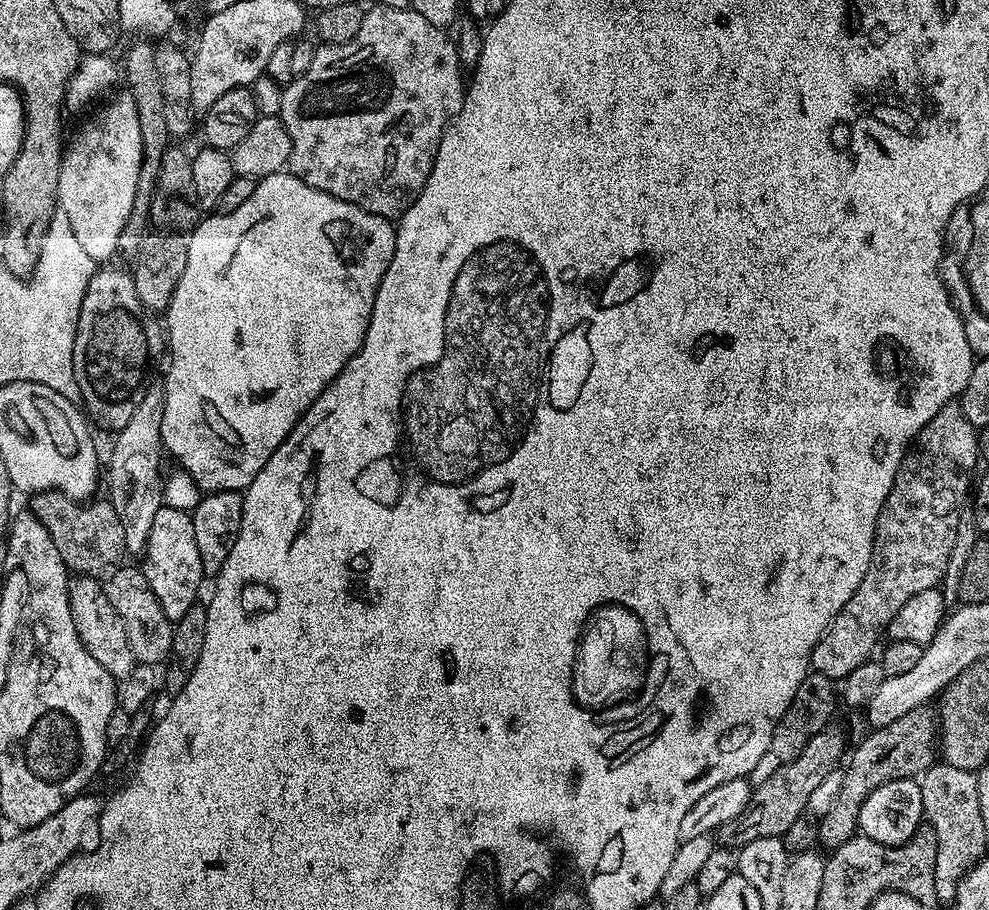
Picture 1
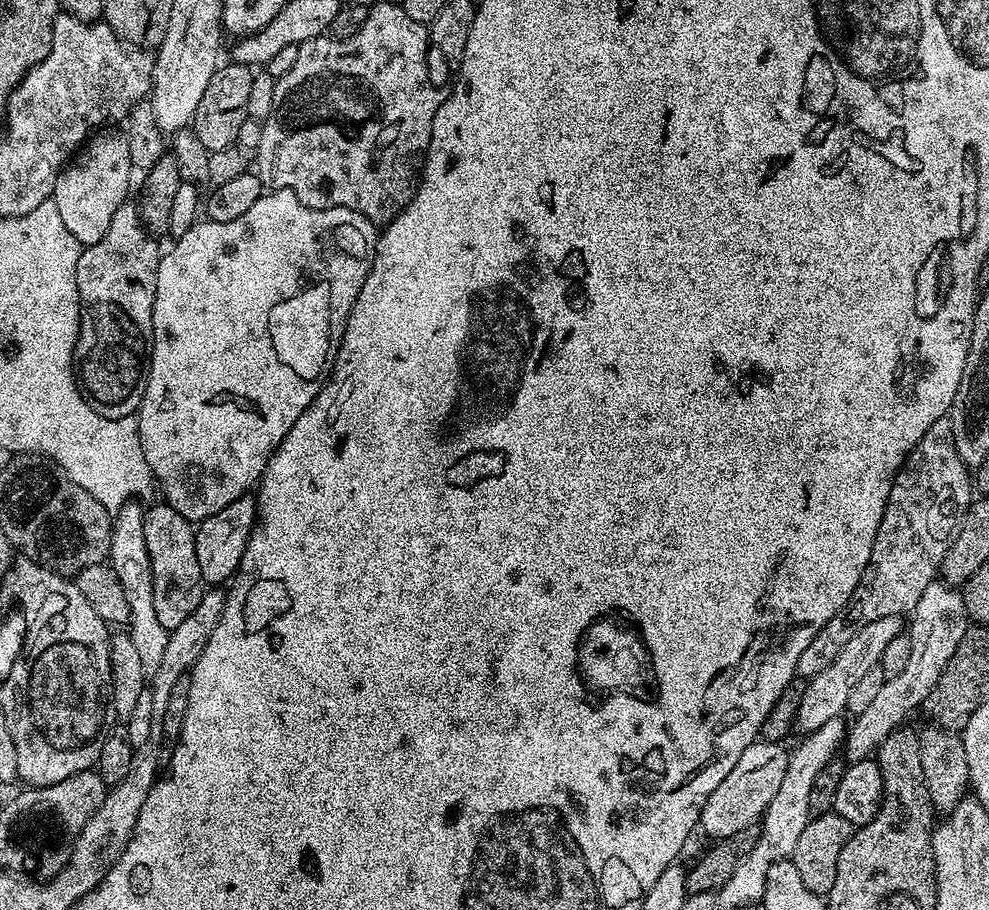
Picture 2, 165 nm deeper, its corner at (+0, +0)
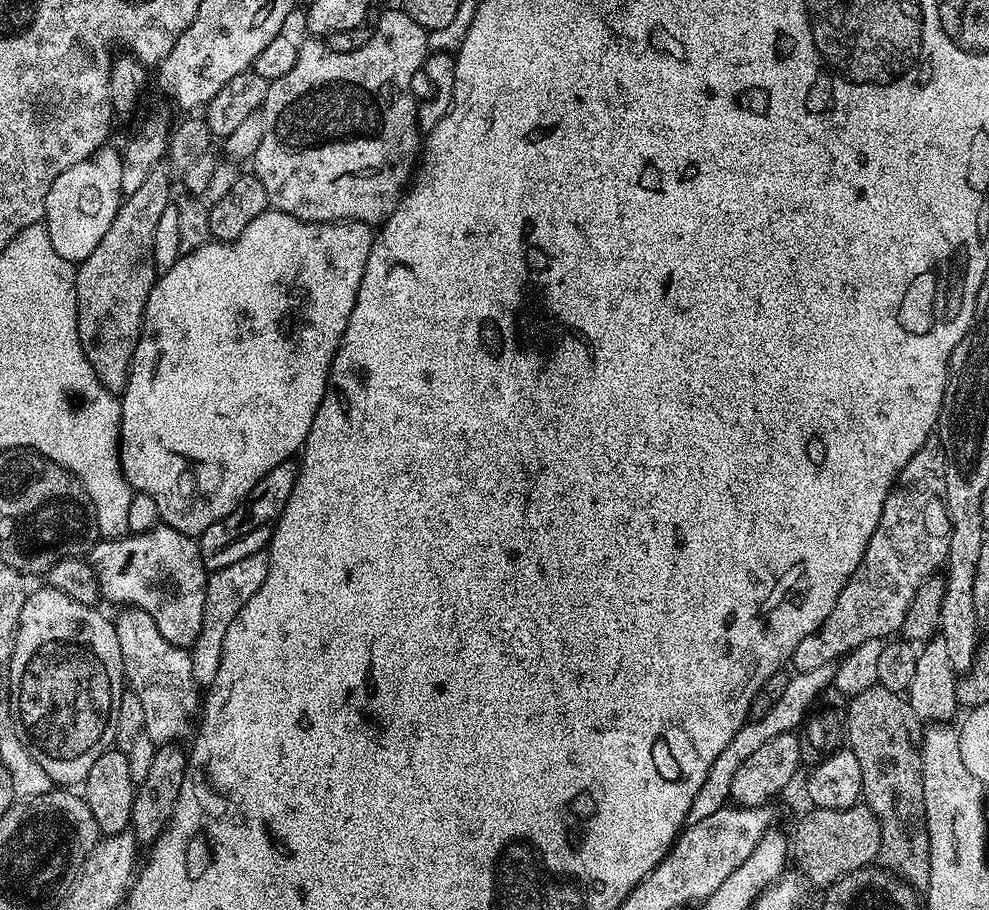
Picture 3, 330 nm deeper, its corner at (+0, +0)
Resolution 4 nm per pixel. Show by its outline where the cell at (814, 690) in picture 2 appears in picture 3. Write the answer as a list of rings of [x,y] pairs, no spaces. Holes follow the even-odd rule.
[[[835,663],[789,675],[786,690],[782,690],[782,698],[778,698],[778,702],[774,702],[774,706],[770,706],[770,710],[762,714],[762,718],[749,719],[748,723],[742,726],[742,730],[738,730],[738,734],[730,738],[730,744],[726,746],[726,750],[722,750],[722,754],[714,758],[714,766],[710,766],[710,774],[706,774],[706,782],[702,782],[702,790],[694,794],[694,802],[688,811],[687,823],[702,822],[702,818],[710,818],[714,810],[725,807],[732,794],[732,783],[734,774],[738,774],[738,766],[742,766],[742,762],[746,762],[746,758],[750,758],[750,754],[755,754],[761,746],[766,746],[770,738],[778,738],[778,734],[796,732],[803,725],[804,719],[808,717],[812,703],[828,689],[835,678]]]

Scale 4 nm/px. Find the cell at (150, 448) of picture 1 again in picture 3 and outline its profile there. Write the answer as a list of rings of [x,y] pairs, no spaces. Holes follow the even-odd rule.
[[[125,607],[120,617],[115,617],[114,623],[118,634],[118,650],[122,650],[124,663],[124,678],[127,687],[142,702],[142,710],[146,713],[144,734],[148,735],[155,745],[170,744],[183,741],[183,736],[193,731],[202,708],[202,696],[198,691],[196,679],[192,677],[192,654],[189,649],[179,648],[177,644],[166,642],[162,638],[162,630],[154,626],[154,618],[141,608]]]

